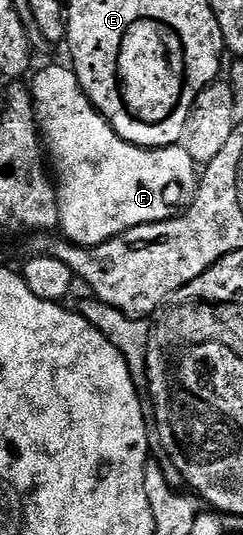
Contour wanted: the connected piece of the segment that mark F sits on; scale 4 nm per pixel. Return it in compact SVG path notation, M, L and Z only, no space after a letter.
M68 63L49 64L35 72L32 73L31 83L33 110L43 148L55 177L60 235L81 248L94 248L140 224L172 220L178 209L186 203L187 194L192 193L199 183L198 169L187 150L180 146L140 148L119 138L119 134L115 134L115 130L89 100L88 94L81 89L76 72Z

